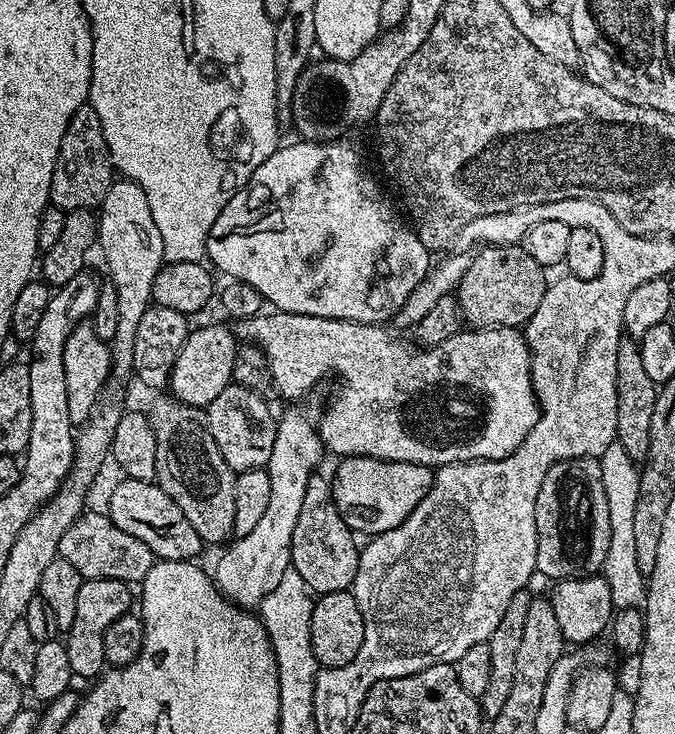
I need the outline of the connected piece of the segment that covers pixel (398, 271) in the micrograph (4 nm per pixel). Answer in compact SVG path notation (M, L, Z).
M301 139L299 143L288 145L285 143L283 146L277 147L276 152L270 154L270 158L266 158L266 162L262 162L262 166L258 166L258 170L254 170L254 174L249 178L247 184L239 188L234 194L234 198L230 198L230 202L226 202L226 206L218 214L214 226L210 226L206 245L207 259L217 273L219 273L218 271L225 272L225 277L249 283L258 290L258 294L273 309L290 314L330 318L331 320L352 320L355 324L383 325L396 316L406 300L410 298L411 292L423 282L424 277L429 273L430 249L422 246L422 242L416 237L415 227L403 215L400 217L396 213L396 208L388 201L387 194L376 185L375 178L364 176L364 168L360 165L360 156L350 145L340 144L344 142L321 142L305 139Z

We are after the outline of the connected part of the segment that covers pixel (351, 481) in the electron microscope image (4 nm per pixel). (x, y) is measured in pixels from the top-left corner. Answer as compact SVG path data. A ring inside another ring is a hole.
M349 456L343 457L337 464L339 464L336 474L331 477L330 483L332 486L332 497L335 500L335 505L338 506L338 510L346 521L347 526L353 532L361 534L360 532L366 533L366 536L373 536L378 533L385 533L386 530L393 529L394 526L400 525L405 518L407 518L414 510L414 506L418 504L426 496L429 490L432 488L432 478L434 475L433 469L429 465L418 464L418 463L404 463L404 462L392 462L384 461L380 459L372 459L369 456Z

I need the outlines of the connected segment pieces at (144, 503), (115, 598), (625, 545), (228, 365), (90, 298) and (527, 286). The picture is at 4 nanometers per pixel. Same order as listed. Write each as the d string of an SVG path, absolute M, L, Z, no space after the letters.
M120 478L108 496L106 514L118 530L126 530L126 534L138 538L138 542L146 542L156 560L195 561L202 549L198 533L194 526L190 526L186 514L178 510L178 502L174 502L174 498L153 481Z
M98 578L97 580L85 580L82 590L78 590L78 606L74 613L74 626L66 634L63 641L66 646L66 655L70 657L70 670L73 677L92 676L96 678L105 671L104 643L106 642L106 630L110 630L113 622L118 618L129 615L130 607L134 604L134 592L123 580L111 580L110 578Z
M617 443L606 446L598 459L602 466L602 487L606 489L606 506L610 509L610 546L606 550L602 575L606 586L610 586L613 609L643 609L648 598L648 586L642 570L638 570L634 551L634 510L638 506L640 468L637 461L632 460L624 447Z
M208 324L205 328L193 327L189 331L186 342L172 367L170 392L175 399L184 404L189 404L191 408L207 409L208 404L214 402L214 398L218 398L218 394L222 394L222 390L226 390L228 384L233 383L232 371L234 370L234 358L238 347L238 340L234 332L233 336L230 329L223 328L220 324Z
M82 272L78 273L78 278L70 278L70 282L59 285L53 291L50 302L42 314L42 322L38 322L38 330L30 342L30 348L33 352L32 360L27 361L30 370L30 410L32 411L33 425L70 425L70 410L66 410L66 366L62 366L62 350L66 350L66 338L70 334L70 330L74 330L76 324L87 321L91 317L95 305L96 292L90 292L82 286Z
M519 243L515 244L494 244L491 246L484 246L484 249L477 251L470 265L470 270L466 271L466 274L462 275L462 280L458 287L458 303L460 306L460 314L463 323L467 325L469 329L473 328L520 328L528 323L530 317L534 313L541 311L546 303L546 297L544 295L548 292L548 280L546 277L546 270L538 262L534 262L534 258L530 258L530 254L526 254L526 250Z

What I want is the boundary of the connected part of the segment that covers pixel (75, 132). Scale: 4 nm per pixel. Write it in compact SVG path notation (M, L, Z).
M85 102L81 108L74 110L66 126L66 134L62 134L62 146L58 150L48 199L65 212L83 208L96 210L104 203L106 190L110 190L113 179L114 169L106 138L102 134L102 122L98 122L98 114L94 114L91 104Z

